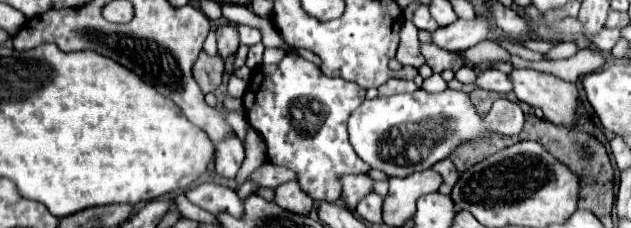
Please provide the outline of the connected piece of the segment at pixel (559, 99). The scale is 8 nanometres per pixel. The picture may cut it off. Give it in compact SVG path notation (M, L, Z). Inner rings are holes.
M512 69L508 75L514 95L530 107L540 107L554 125L570 125L576 115L578 89L574 83L534 69Z

